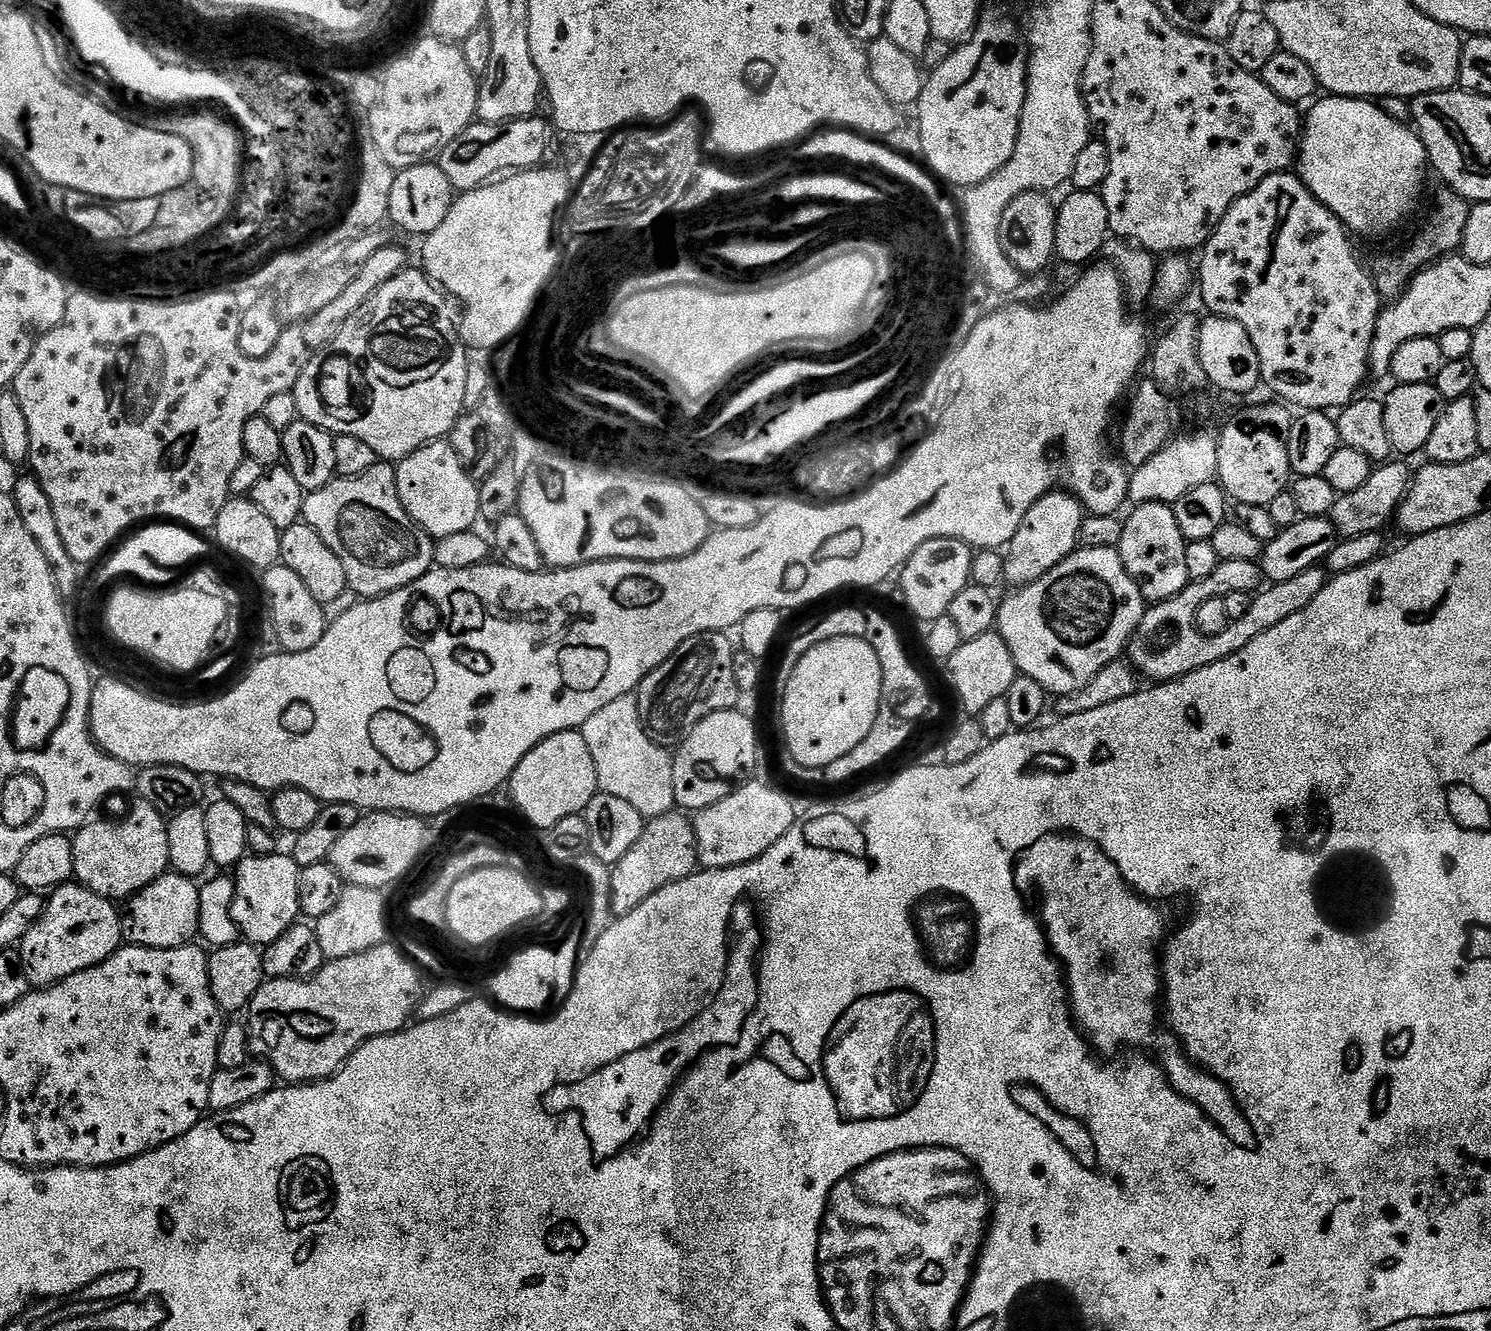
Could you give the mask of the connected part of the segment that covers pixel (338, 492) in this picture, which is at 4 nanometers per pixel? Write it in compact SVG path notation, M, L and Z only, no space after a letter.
M377 462L370 470L366 470L366 474L333 478L326 486L307 493L304 497L302 520L314 530L318 530L318 534L322 534L322 542L326 542L326 546L330 546L334 554L338 554L342 567L346 569L349 589L360 595L357 597L385 596L394 590L410 586L434 567L433 537L427 532L418 531L416 523L406 514L398 498L396 470L391 463Z

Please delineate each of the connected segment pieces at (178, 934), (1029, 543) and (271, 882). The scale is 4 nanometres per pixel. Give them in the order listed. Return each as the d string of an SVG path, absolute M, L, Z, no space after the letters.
M179 874L159 876L150 886L127 901L122 912L122 936L129 945L170 950L191 944L197 939L198 898L200 889L195 879Z
M1053 490L1038 498L1038 502L1030 506L1026 518L1022 518L1022 526L1018 526L1014 538L1006 546L1004 584L1012 584L1013 589L1024 588L1054 570L1054 566L1077 551L1085 515L1084 505L1067 490Z
M247 855L234 869L236 889L232 903L232 917L240 927L241 937L247 943L267 946L274 943L286 930L301 919L298 882L300 870L291 855Z

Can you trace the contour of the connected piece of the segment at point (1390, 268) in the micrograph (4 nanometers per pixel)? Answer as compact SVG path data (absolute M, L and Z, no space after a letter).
M1451 190L1444 193L1436 200L1424 229L1412 240L1412 245L1405 252L1397 256L1384 256L1374 267L1374 279L1376 288L1385 301L1392 302L1400 297L1404 289L1415 278L1416 273L1423 271L1436 261L1444 259L1445 256L1453 255L1459 249L1462 242L1462 233L1466 230L1466 218L1468 217L1469 201L1463 200L1460 195Z

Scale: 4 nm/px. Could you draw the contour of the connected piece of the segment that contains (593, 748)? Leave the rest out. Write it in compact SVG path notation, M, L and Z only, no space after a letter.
M635 695L614 698L610 706L602 706L602 710L584 724L582 731L586 746L590 746L590 758L594 758L600 792L614 794L614 798L630 802L630 806L646 818L669 815L677 807L673 757L669 753L667 756L664 753L667 751L644 728Z

